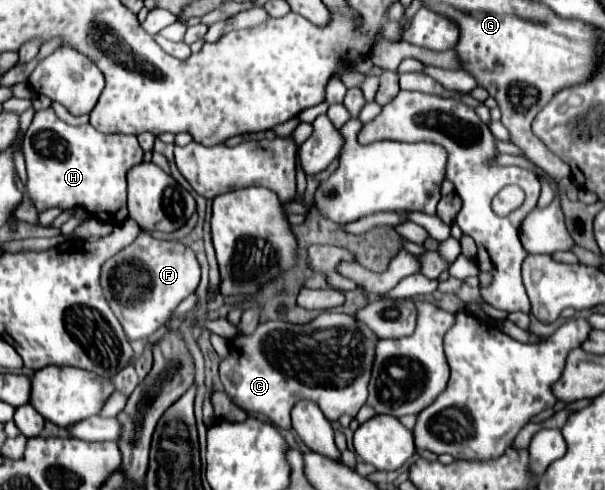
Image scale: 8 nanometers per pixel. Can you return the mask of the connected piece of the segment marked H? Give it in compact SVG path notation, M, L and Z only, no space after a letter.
M46 108L34 114L22 150L28 166L26 192L34 200L38 212L54 206L62 210L80 206L98 220L114 226L128 218L126 172L144 158L144 150L136 136L102 134L90 124L70 126L62 122L52 108Z

